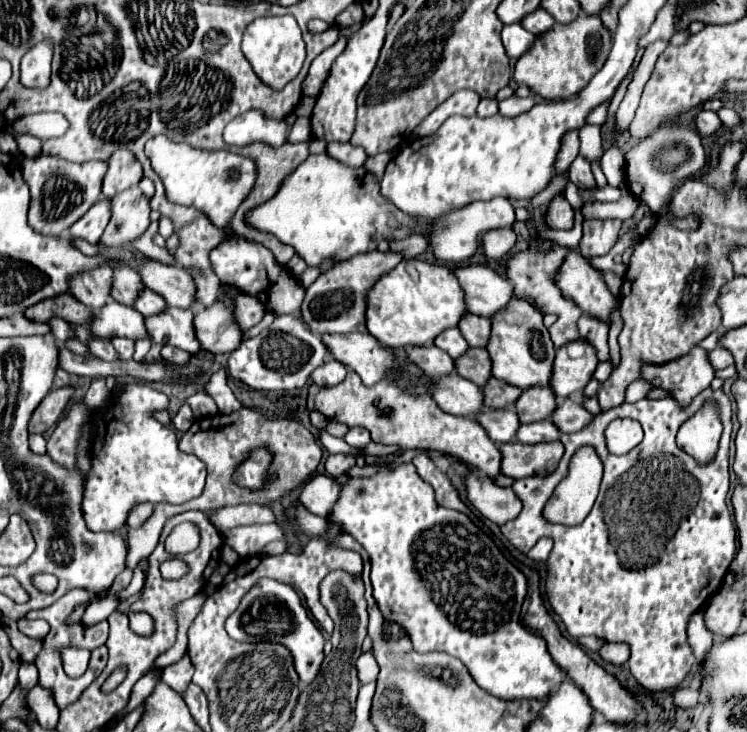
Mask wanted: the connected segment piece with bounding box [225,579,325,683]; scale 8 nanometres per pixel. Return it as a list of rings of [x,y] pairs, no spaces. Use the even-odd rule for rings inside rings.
[[[261,579],[259,585],[255,585],[241,601],[237,611],[227,617],[225,631],[235,641],[271,641],[271,643],[283,643],[291,651],[295,659],[295,669],[299,671],[301,683],[311,683],[315,675],[319,673],[319,667],[323,663],[323,635],[313,623],[313,619],[307,615],[305,607],[301,605],[299,595],[281,583],[275,583],[273,579]]]

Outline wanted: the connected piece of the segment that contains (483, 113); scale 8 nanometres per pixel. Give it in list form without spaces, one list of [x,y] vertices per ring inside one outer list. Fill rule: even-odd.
[[[481,99],[479,107],[477,107],[477,115],[479,117],[491,117],[497,113],[497,99]]]

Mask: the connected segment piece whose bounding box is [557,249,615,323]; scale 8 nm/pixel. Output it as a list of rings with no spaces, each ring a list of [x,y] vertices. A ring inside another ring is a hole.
[[[569,249],[567,259],[559,269],[557,283],[563,295],[579,303],[583,313],[607,319],[609,323],[609,313],[615,309],[615,297],[607,289],[603,273],[575,249]]]

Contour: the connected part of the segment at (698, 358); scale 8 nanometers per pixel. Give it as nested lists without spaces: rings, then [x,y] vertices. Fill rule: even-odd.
[[[701,347],[689,351],[683,359],[675,359],[675,363],[667,363],[667,367],[643,367],[643,379],[655,387],[669,389],[683,405],[691,403],[697,393],[707,389],[713,377],[715,369],[709,363],[709,351]]]

